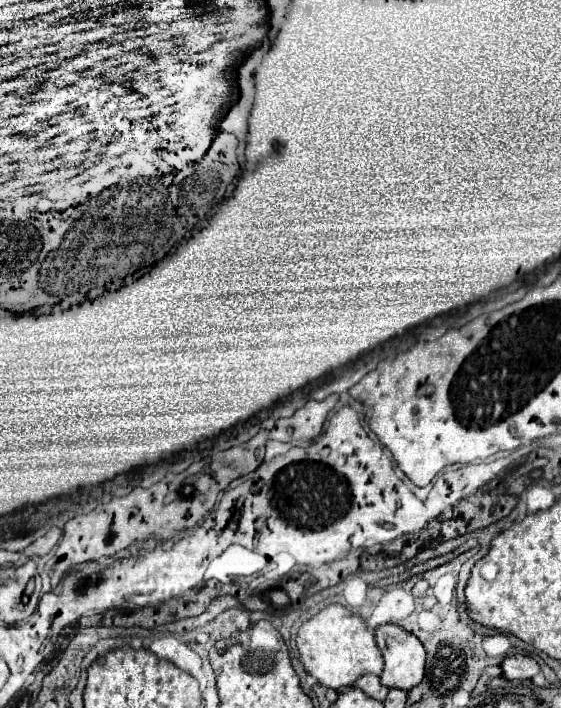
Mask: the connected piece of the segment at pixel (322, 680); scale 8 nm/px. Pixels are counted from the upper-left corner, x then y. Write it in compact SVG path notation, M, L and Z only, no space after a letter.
M328 605L318 615L304 621L296 635L296 647L306 673L316 677L320 685L336 691L354 685L354 681L362 675L382 673L384 661L378 653L380 649L376 647L374 633L366 627L358 613L346 609L344 605Z

